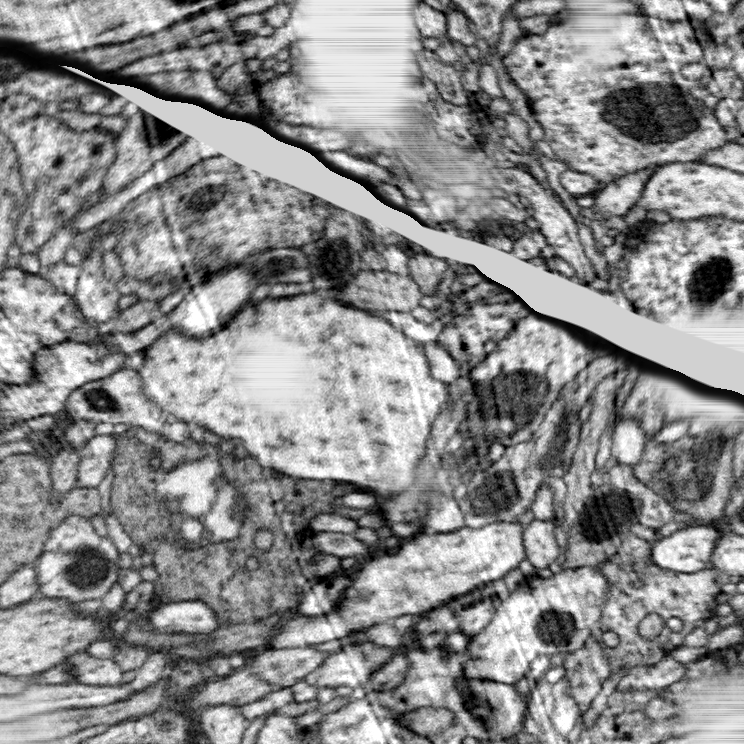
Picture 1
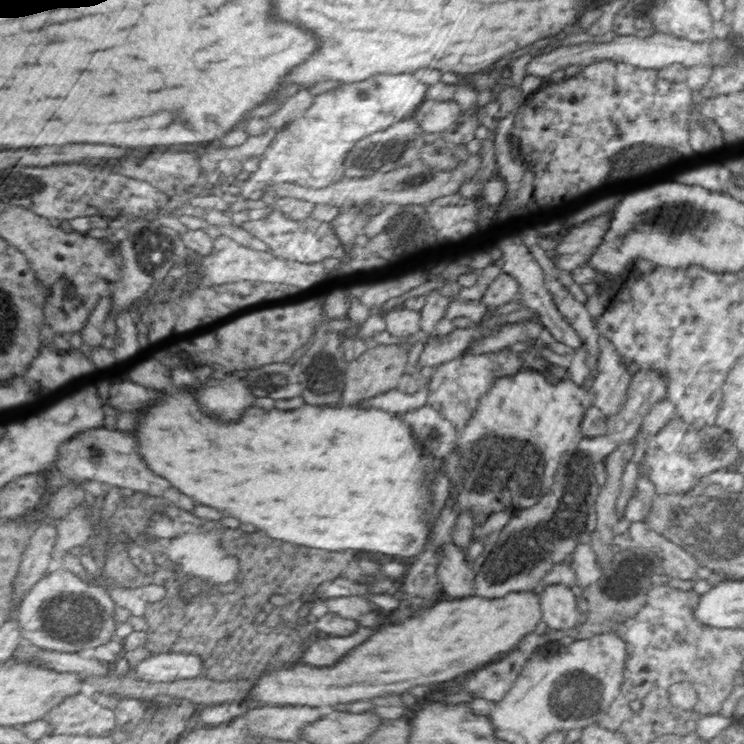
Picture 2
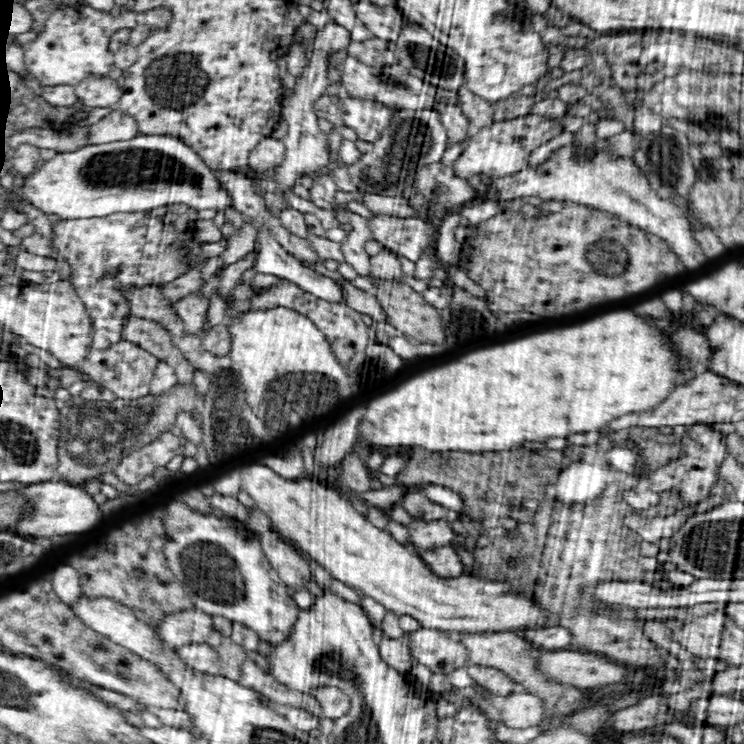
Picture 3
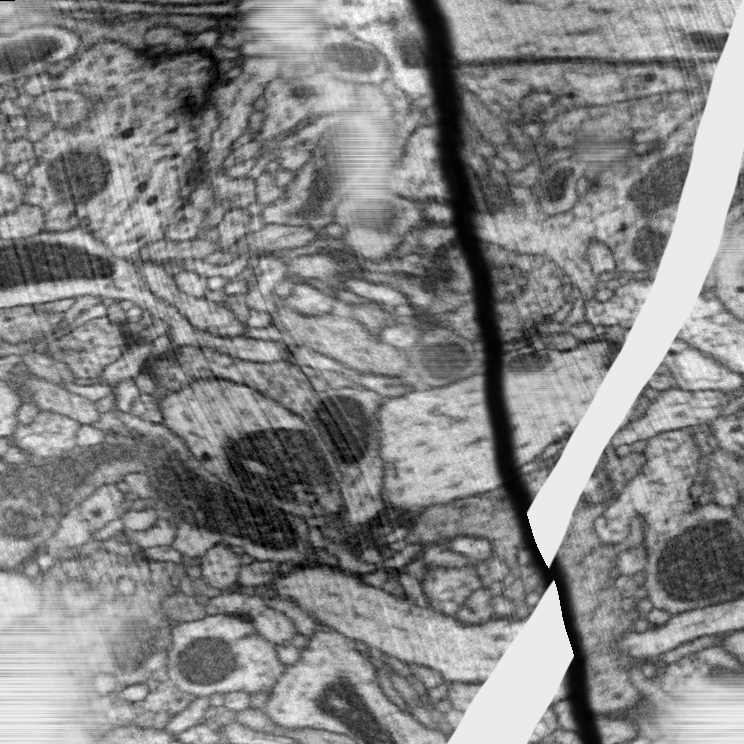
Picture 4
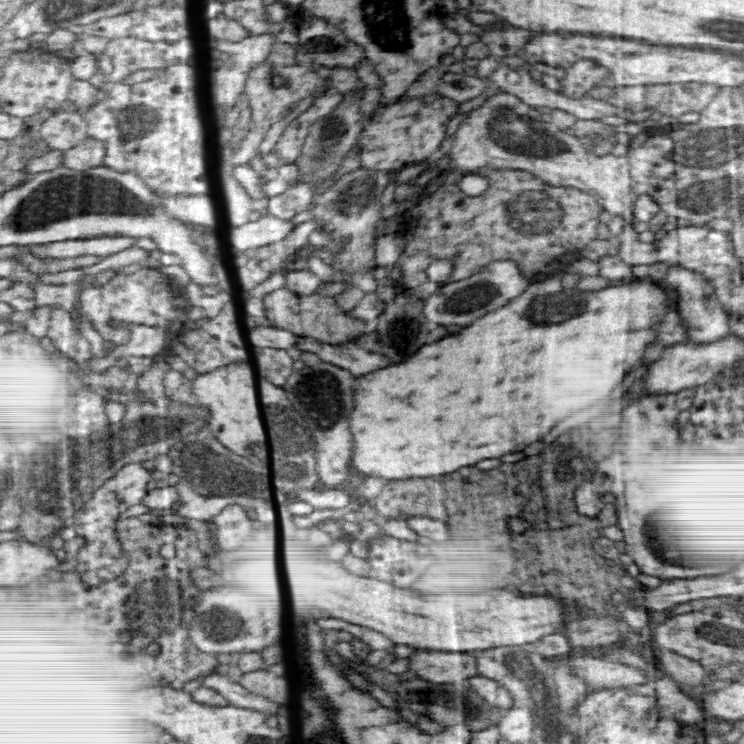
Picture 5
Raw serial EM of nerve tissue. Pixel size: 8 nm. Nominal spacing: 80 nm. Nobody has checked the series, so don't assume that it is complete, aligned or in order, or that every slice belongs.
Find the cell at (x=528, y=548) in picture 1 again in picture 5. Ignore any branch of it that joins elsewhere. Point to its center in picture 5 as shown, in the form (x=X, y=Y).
(x=233, y=526)

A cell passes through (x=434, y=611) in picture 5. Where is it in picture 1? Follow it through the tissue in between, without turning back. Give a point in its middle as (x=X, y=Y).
(x=432, y=570)

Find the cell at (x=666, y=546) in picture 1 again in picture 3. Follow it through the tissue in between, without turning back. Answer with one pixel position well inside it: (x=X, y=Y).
(x=58, y=508)

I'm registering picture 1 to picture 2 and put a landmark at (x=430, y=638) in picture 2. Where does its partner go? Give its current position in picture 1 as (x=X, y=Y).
(x=415, y=568)

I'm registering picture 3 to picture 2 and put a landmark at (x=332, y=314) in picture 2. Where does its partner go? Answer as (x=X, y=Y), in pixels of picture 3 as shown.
(x=452, y=262)

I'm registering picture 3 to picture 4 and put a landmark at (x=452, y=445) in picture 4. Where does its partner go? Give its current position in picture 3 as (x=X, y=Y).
(x=441, y=381)

